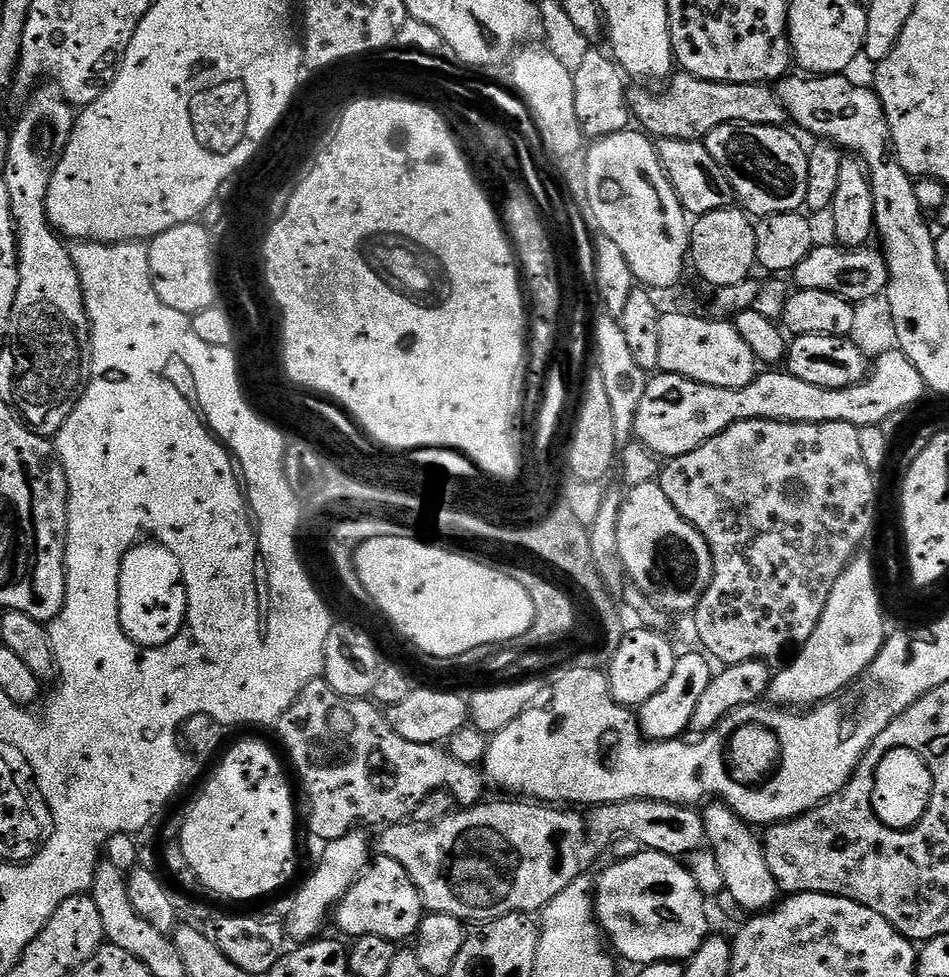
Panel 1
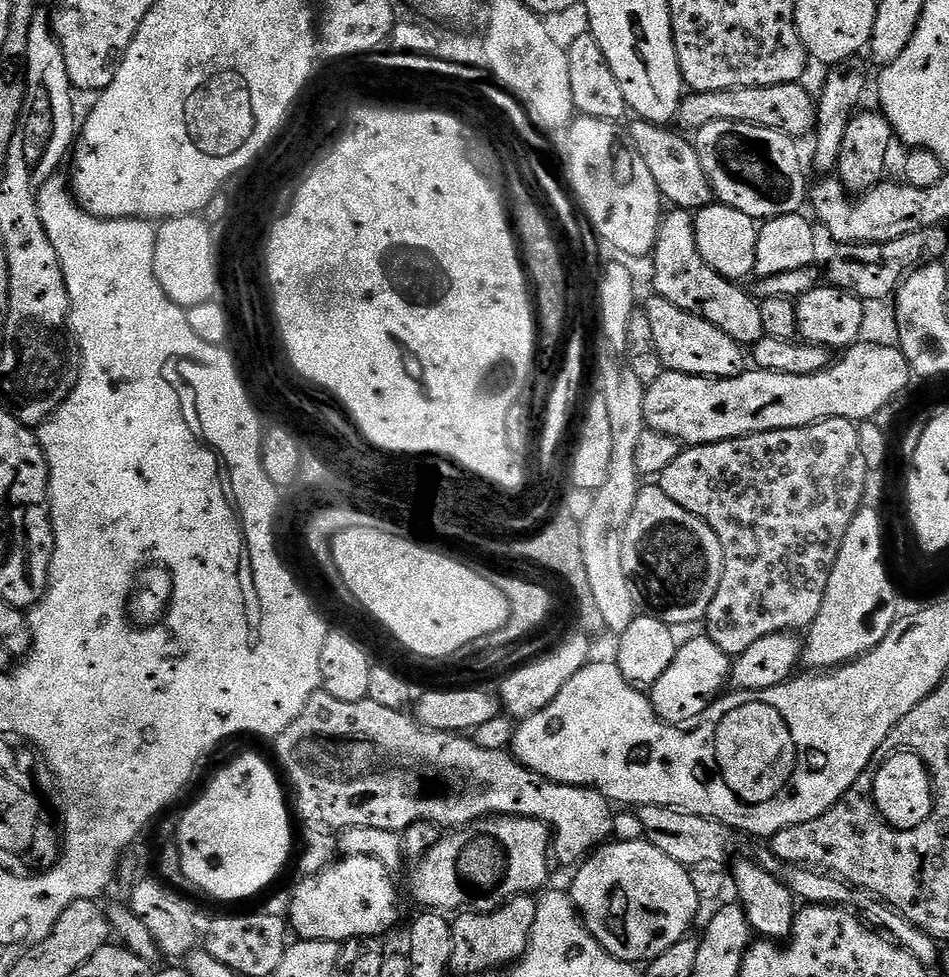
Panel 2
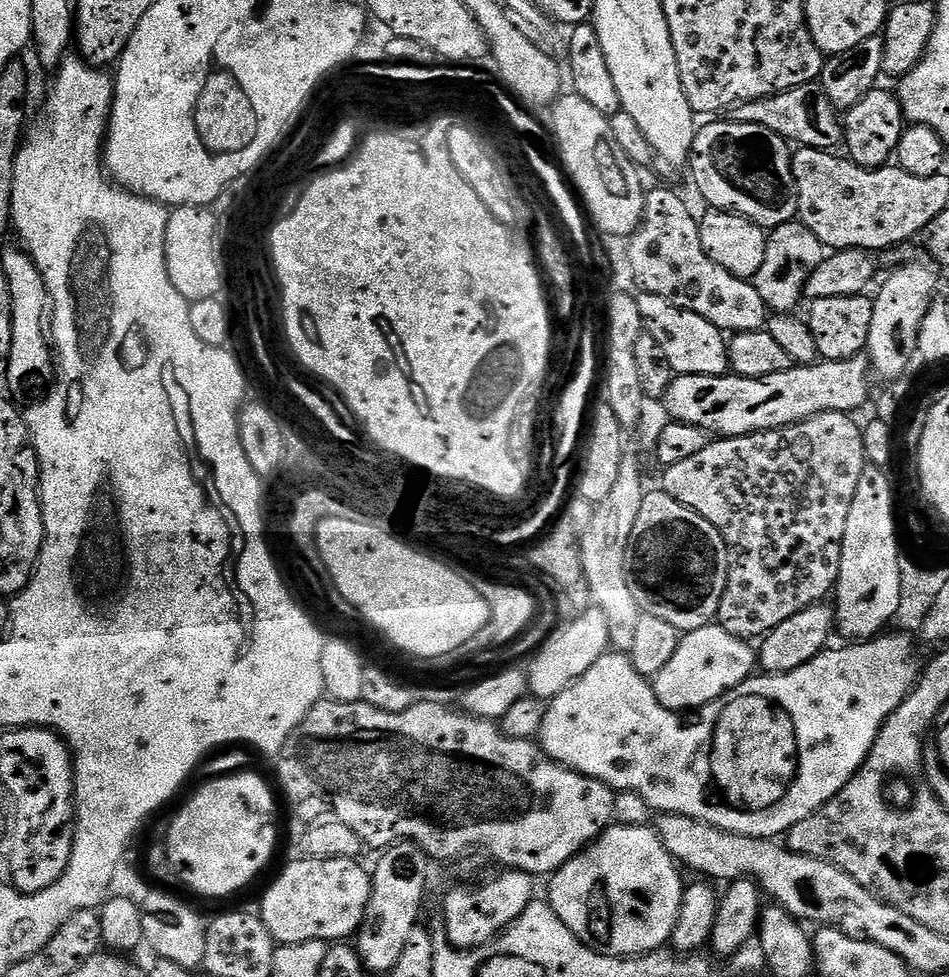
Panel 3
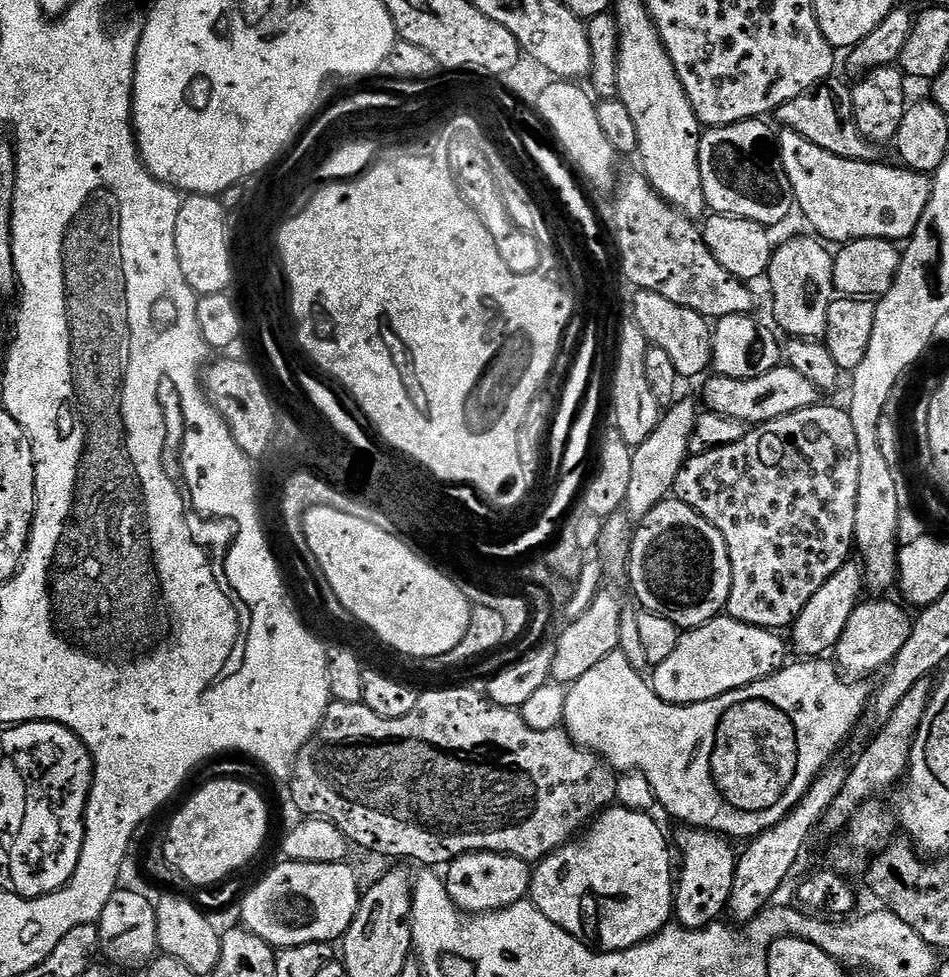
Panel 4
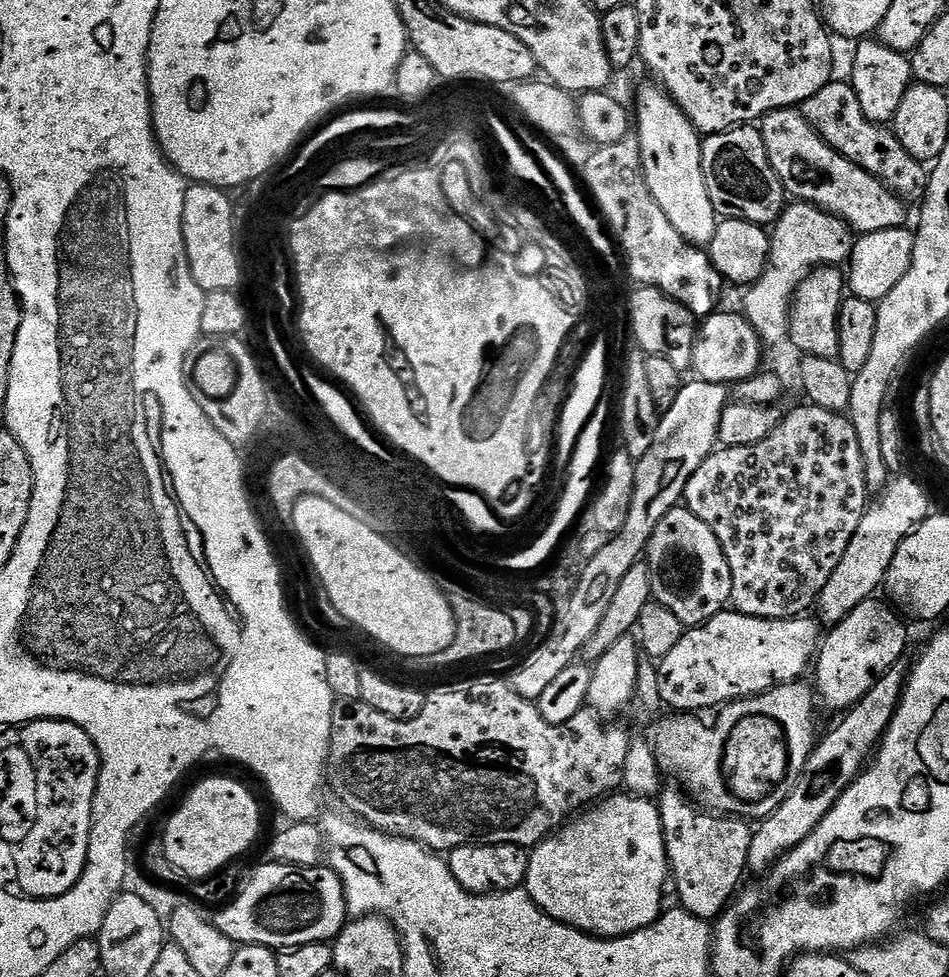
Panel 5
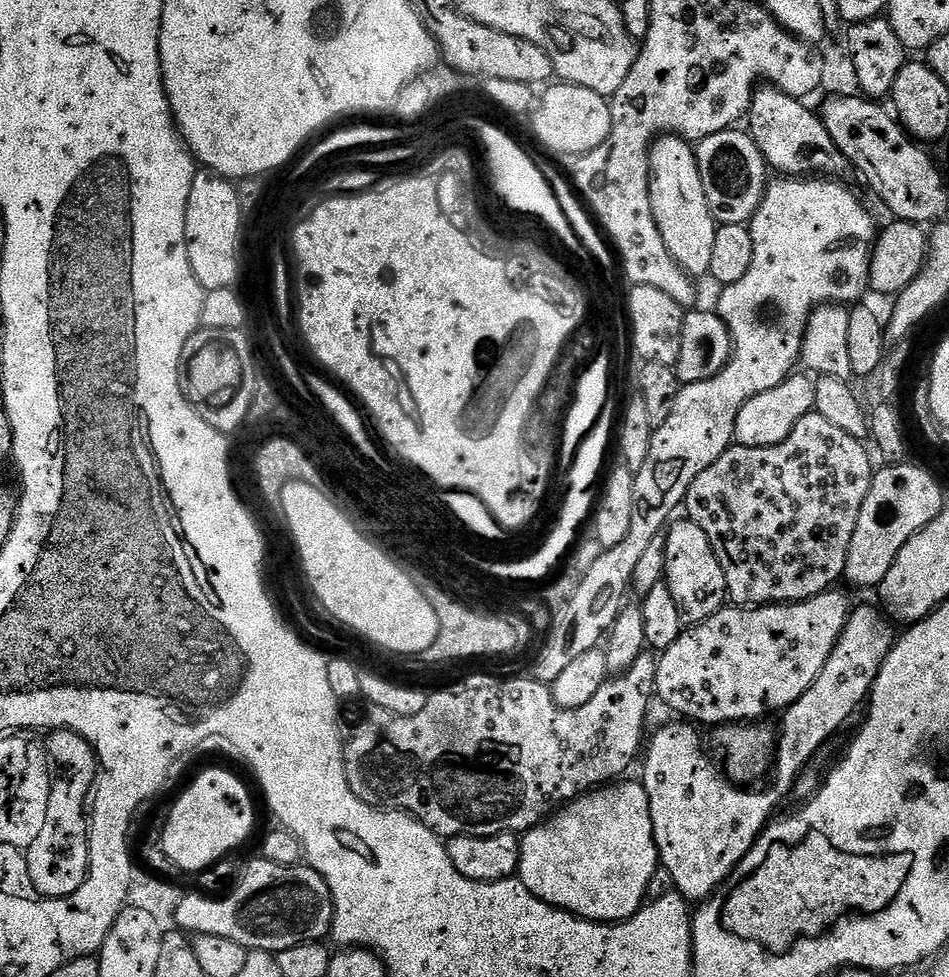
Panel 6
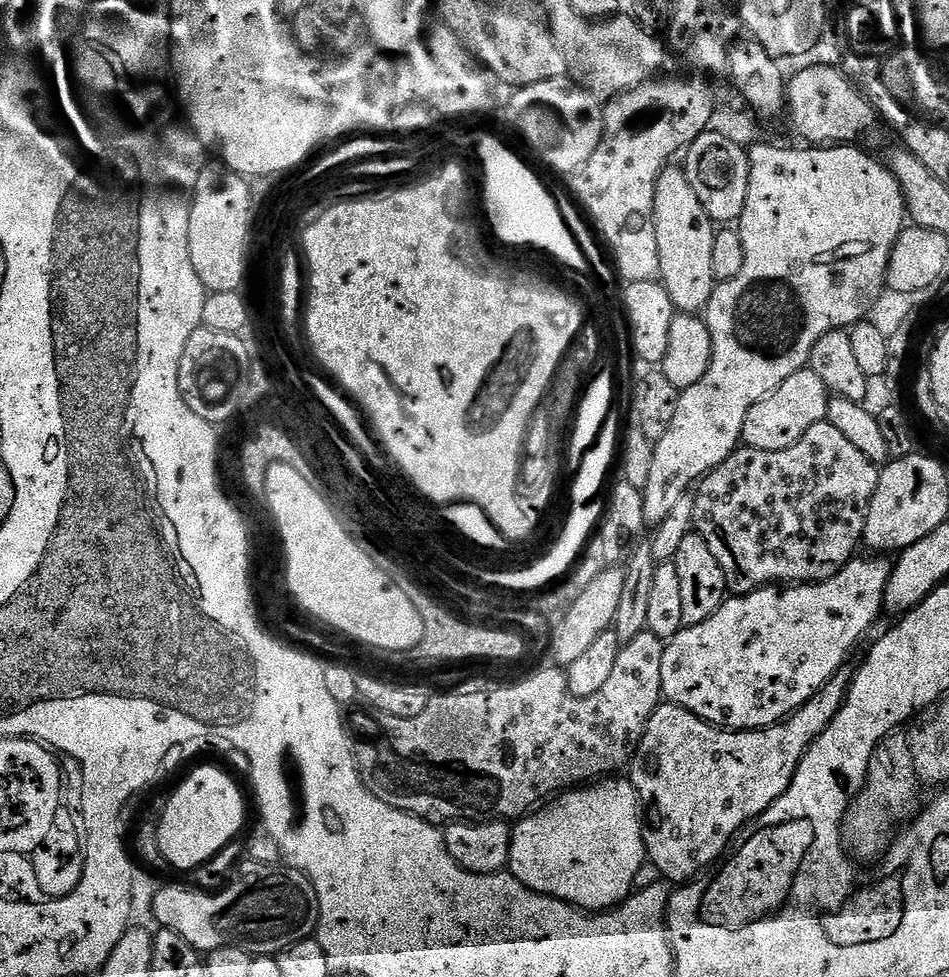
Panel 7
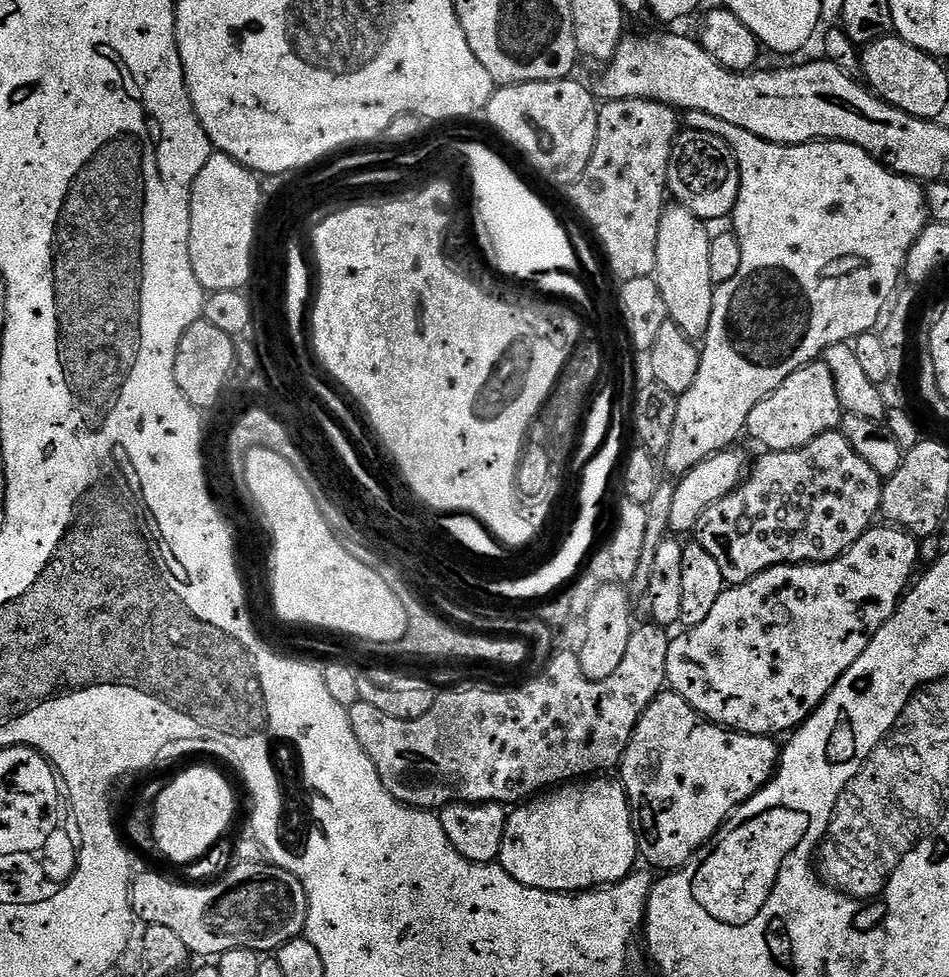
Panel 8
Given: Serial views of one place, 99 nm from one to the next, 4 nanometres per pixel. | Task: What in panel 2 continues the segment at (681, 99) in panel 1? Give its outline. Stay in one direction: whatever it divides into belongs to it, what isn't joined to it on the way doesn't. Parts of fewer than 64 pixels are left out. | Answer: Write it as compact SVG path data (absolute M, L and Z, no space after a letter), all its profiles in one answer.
M803 83L779 84L765 88L735 88L726 92L692 92L680 102L678 124L681 129L695 130L710 122L738 122L773 128L793 138L801 138L816 127L817 101Z

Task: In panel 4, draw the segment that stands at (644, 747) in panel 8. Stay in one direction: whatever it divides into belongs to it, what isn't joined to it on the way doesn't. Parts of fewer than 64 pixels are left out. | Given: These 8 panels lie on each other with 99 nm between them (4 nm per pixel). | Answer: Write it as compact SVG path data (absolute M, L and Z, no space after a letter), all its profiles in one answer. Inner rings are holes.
M867 600L857 604L854 614L850 614L850 622L846 622L846 630L842 630L842 638L834 649L835 663L848 678L868 678L864 676L883 673L906 645L912 630L913 617L908 616L907 607L899 608L892 600ZM684 826L679 829L674 844L680 847L684 861L678 864L678 879L674 884L674 916L683 928L705 928L707 924L717 923L725 915L730 898L730 886L734 886L737 849L732 849L725 837L702 828Z

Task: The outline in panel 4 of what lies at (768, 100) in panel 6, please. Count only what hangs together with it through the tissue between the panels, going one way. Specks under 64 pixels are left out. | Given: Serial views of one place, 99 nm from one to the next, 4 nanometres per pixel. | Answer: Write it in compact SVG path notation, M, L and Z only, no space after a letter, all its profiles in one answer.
M787 130L779 133L778 147L782 166L790 178L795 207L808 219L809 226L813 228L811 231L821 241L833 240L836 246L866 238L893 242L907 241L918 226L918 218L922 218L926 210L926 202L930 202L932 181L923 172L913 172L912 169L903 166L891 168L890 165L884 164L885 162L867 164L861 160L838 158L830 154L830 150L822 150L822 146L814 146L814 142L806 142L802 134L794 134Z

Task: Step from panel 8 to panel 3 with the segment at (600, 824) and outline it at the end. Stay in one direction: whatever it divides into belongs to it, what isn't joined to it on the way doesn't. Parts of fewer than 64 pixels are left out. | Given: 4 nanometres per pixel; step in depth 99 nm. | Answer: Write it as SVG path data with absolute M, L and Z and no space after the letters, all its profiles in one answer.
M617 823L615 826L608 828L593 844L589 844L587 848L583 848L577 856L570 862L566 862L566 866L562 866L547 881L548 893L546 899L552 905L554 914L558 914L558 918L562 918L562 922L566 922L566 926L573 934L583 942L587 948L593 948L602 956L619 956L621 958L631 958L633 956L647 956L650 952L661 951L671 941L672 931L678 922L678 914L682 906L682 898L686 887L685 881L680 881L681 869L678 867L672 855L662 846L660 837L656 835L651 827L640 827L638 825L624 825Z

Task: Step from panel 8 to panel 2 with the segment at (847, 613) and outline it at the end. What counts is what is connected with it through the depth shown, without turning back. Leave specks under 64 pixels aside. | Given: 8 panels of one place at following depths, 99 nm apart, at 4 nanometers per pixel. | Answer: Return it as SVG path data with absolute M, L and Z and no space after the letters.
M700 634L685 644L683 641L677 647L674 662L670 662L666 674L662 674L662 678L658 678L658 682L652 684L650 699L654 710L667 724L691 725L699 720L708 705L725 691L731 671L732 660L707 634Z

